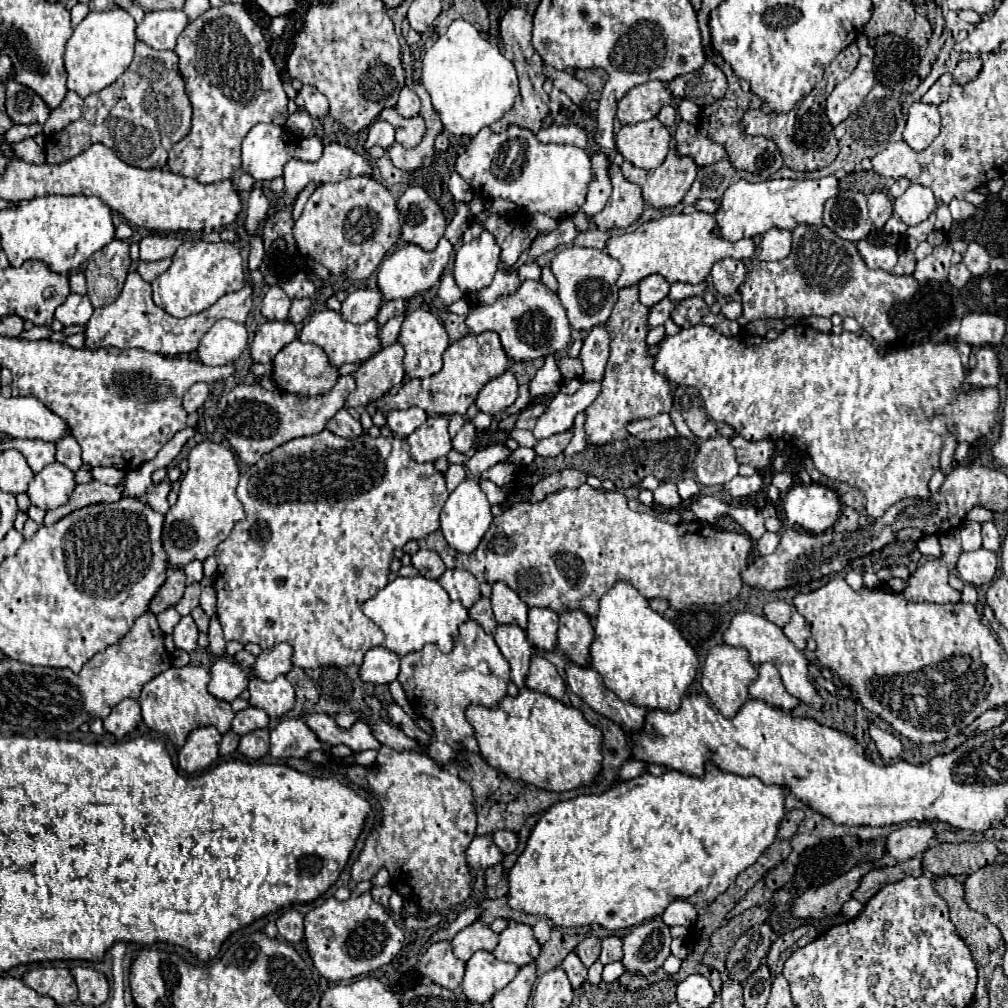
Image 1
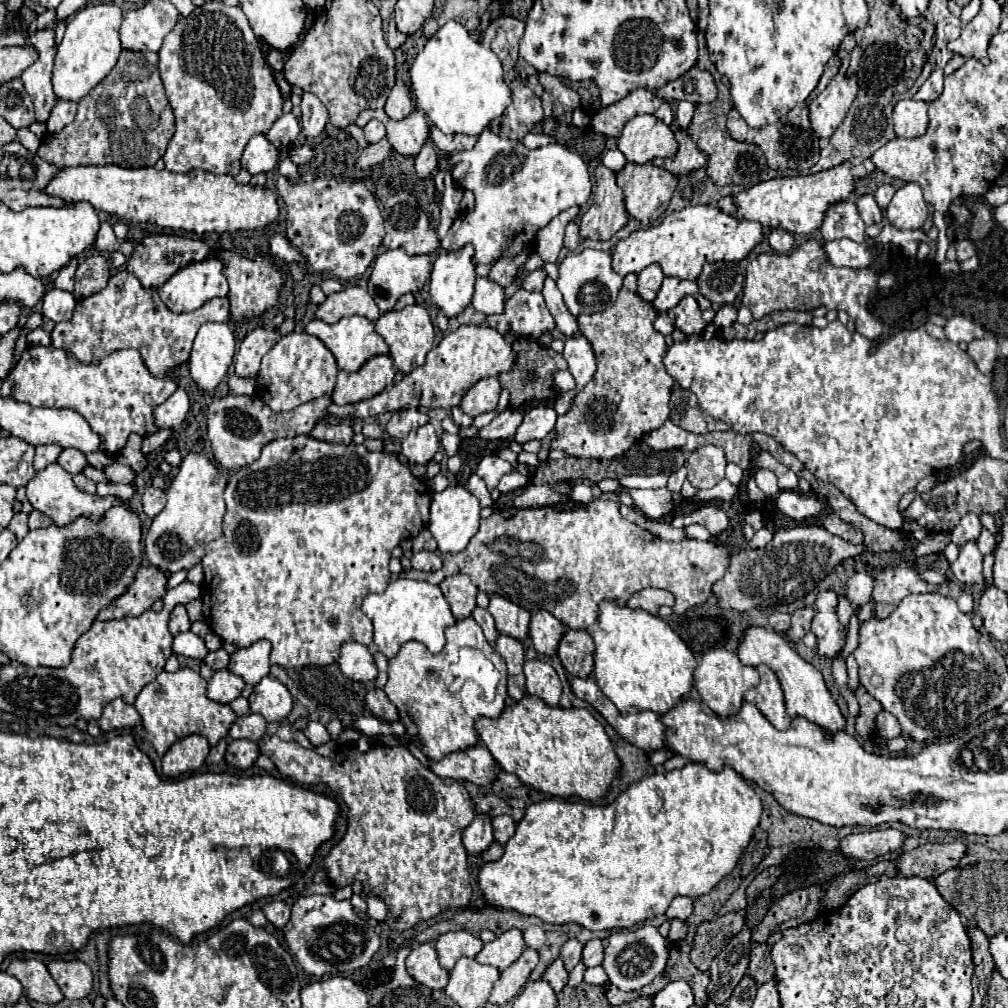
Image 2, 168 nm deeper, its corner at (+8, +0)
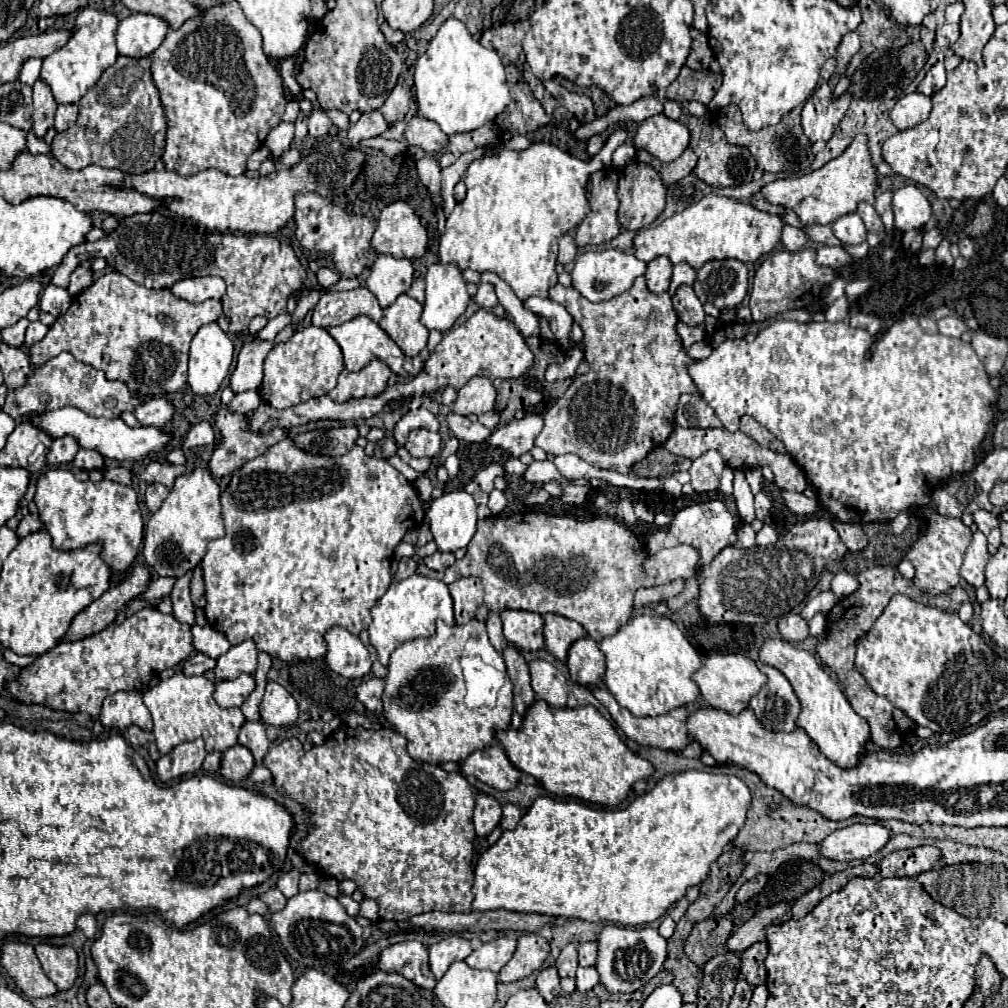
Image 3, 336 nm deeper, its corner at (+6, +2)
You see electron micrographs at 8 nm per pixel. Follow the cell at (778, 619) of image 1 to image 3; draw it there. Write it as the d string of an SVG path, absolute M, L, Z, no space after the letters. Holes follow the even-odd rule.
M784 614L778 620L778 630L780 630L782 638L790 640L790 642L800 642L800 640L808 638L808 624L798 614Z

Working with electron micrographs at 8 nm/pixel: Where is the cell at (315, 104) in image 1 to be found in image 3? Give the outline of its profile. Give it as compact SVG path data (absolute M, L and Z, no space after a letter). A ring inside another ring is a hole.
M314 106L308 116L308 134L310 136L324 136L330 130L332 122L320 106Z

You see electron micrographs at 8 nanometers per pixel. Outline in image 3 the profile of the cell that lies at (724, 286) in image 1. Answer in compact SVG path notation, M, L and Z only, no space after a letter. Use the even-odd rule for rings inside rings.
M740 260L706 262L698 270L694 292L702 304L710 302L718 310L736 308L748 294L748 270Z

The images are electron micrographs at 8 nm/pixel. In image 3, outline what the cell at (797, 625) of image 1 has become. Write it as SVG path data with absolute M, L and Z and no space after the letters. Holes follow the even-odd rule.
M832 590L820 592L820 594L814 596L812 600L808 600L808 604L802 608L802 614L800 614L800 616L802 616L804 620L812 620L814 614L818 614L818 612L822 612L824 616L828 616L836 602L838 602L838 596L836 596Z

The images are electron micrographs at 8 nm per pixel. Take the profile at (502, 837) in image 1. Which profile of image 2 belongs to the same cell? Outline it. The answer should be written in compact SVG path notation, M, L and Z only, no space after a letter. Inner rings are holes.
M496 816L492 820L492 826L494 826L494 838L500 844L506 844L508 838L512 838L512 834L516 830L516 822L510 816Z

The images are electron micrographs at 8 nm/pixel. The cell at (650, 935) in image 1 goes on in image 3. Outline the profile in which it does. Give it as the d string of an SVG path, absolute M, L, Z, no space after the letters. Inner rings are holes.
M606 926L598 936L598 962L596 970L600 982L610 992L636 992L650 978L654 978L666 962L666 940L658 934L656 928L624 928L624 926Z

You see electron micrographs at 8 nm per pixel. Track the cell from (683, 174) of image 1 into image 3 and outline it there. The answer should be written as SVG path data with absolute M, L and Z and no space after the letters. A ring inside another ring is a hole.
M634 162L620 172L618 198L620 198L620 208L618 208L620 224L628 230L640 230L640 228L650 226L662 214L666 206L666 186L660 174L652 166L644 162Z

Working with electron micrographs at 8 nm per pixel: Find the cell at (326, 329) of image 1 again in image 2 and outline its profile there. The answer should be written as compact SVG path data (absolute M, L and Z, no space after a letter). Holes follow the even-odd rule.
M362 316L342 318L342 320L336 322L336 324L326 324L326 322L322 322L322 320L312 320L304 330L306 330L308 334L318 336L318 338L330 348L330 352L336 356L338 368L340 368L340 370L346 370L346 372L356 372L356 370L360 370L360 366L362 366L366 360L370 360L372 356L376 356L376 354L388 354L388 344L384 342L384 338L382 338L380 334L376 334L374 324L368 322L368 320L362 318Z

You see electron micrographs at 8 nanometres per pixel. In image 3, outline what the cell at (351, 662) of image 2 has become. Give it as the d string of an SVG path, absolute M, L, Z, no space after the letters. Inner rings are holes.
M336 626L328 630L326 642L326 664L330 670L346 678L364 678L370 672L372 660L358 636L352 636L346 628Z

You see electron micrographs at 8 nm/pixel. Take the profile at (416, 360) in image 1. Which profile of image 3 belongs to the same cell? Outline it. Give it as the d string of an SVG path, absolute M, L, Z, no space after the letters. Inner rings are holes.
M402 294L398 300L384 310L378 326L400 346L400 350L414 358L428 344L428 328L420 322L422 304L414 298Z

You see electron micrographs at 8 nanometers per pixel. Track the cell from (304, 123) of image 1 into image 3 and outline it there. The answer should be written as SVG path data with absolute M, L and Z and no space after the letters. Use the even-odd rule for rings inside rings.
M280 122L276 128L270 130L264 144L268 144L274 158L280 158L286 150L290 150L294 140L294 122Z

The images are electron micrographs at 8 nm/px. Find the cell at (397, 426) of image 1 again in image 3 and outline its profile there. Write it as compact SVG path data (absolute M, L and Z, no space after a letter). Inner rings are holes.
M414 408L410 412L406 412L398 424L394 426L394 438L396 438L396 444L402 446L406 440L408 440L408 434L416 428L428 428L428 430L438 430L438 420L436 416L426 410L426 408Z

